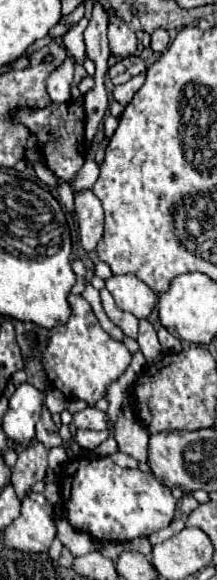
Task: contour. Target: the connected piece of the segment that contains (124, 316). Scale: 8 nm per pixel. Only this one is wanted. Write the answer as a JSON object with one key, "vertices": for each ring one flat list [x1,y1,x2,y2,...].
{"vertices":[[101,293,101,301,103,301,103,307,105,307,107,317,109,317,117,327,121,327,127,337,133,337,133,339,135,339,135,337,137,337,137,329,139,329,137,317,133,317,131,313,121,311,121,309,115,305,111,293]]}

